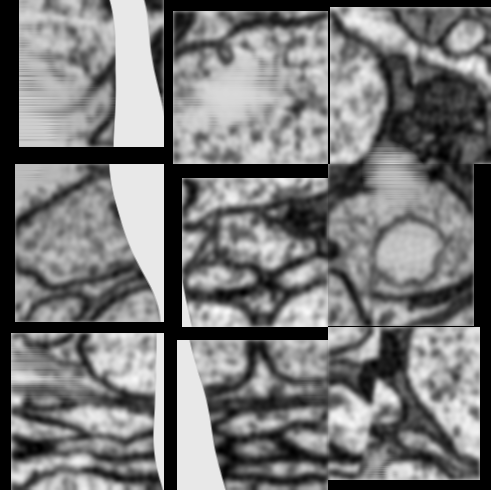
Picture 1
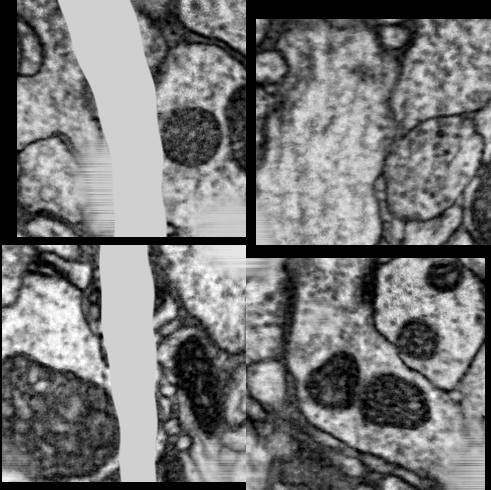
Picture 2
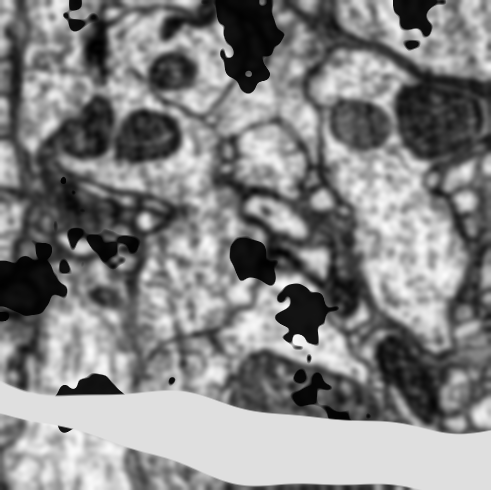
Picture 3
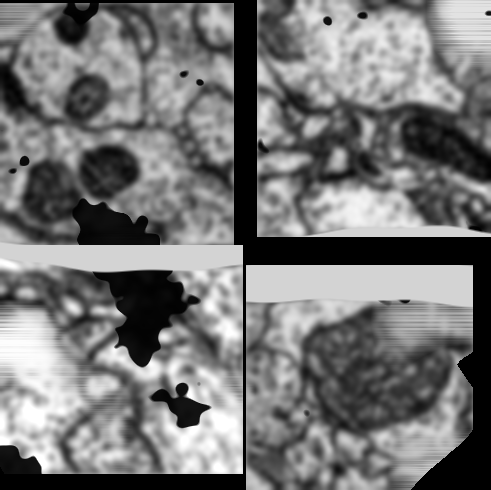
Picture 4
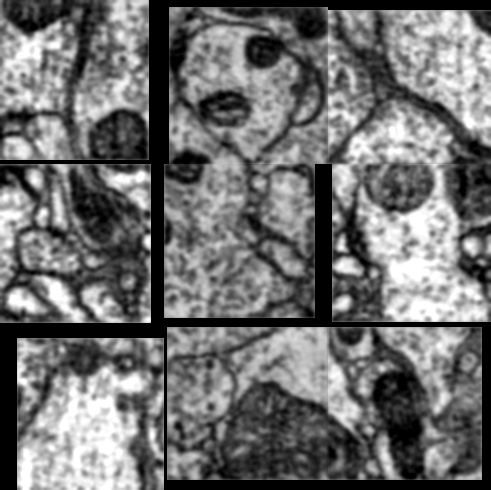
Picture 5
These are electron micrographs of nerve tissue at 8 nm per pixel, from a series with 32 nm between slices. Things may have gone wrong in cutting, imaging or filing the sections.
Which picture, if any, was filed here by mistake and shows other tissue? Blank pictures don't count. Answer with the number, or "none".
1

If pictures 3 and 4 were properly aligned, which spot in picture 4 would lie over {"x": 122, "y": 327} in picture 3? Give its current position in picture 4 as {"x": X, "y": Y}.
{"x": 199, "y": 350}

